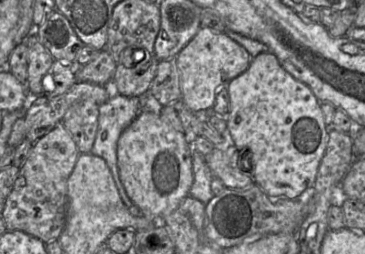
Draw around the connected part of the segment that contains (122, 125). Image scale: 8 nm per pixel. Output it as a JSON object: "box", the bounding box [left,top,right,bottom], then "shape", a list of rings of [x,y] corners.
{"box":[89,93,153,216],"shape":[[[118,93],[112,94],[106,102],[99,105],[98,130],[92,149],[89,152],[90,154],[99,156],[105,160],[106,164],[108,165],[111,171],[113,180],[121,197],[121,200],[133,216],[141,216],[142,212],[129,199],[124,189],[124,186],[122,185],[122,182],[120,180],[117,165],[117,142],[122,132],[132,123],[132,121],[141,111],[141,106],[147,106],[150,104],[153,103],[150,102],[150,97],[148,96],[148,94],[147,97],[126,97]]]}

